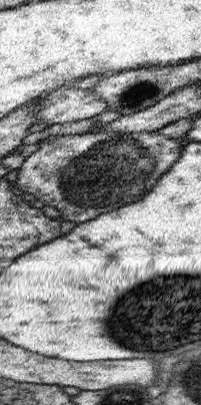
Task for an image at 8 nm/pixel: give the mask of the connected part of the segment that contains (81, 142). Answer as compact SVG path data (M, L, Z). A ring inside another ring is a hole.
M99 129L88 134L53 134L45 138L40 149L26 158L16 186L23 191L35 195L59 210L62 216L76 220L76 222L88 222L99 218L100 214L112 212L116 208L140 202L146 198L152 188L158 184L165 174L170 172L183 156L185 145L176 138L170 138L161 133L154 132L116 132L115 130Z

